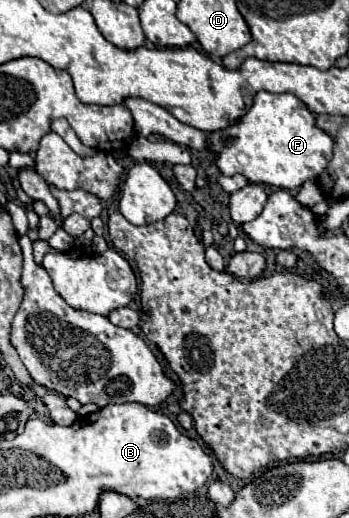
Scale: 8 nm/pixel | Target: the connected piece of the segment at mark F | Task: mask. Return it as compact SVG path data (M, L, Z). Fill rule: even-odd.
M259 91L255 95L253 107L247 115L223 131L215 131L211 137L211 149L217 153L215 165L223 175L243 175L251 183L273 185L279 189L295 191L305 181L317 179L331 155L333 137L317 127L315 113L291 93L273 95Z

